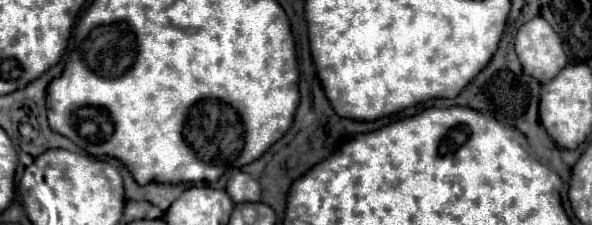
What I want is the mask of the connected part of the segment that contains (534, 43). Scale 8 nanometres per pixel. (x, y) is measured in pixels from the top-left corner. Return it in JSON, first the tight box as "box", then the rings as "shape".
{"box":[515,16,567,84],"shape":[[[541,16],[525,22],[515,36],[515,52],[523,70],[541,84],[553,80],[567,64],[561,38]]]}

